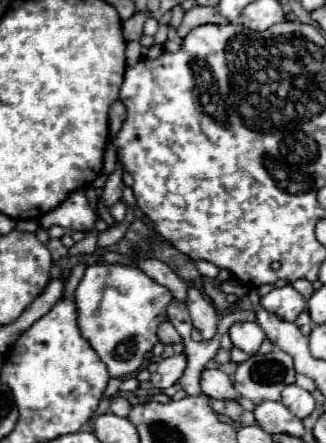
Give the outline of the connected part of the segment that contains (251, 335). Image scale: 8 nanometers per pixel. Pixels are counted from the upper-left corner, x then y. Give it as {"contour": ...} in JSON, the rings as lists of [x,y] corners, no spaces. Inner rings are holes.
{"contour":[[[238,322],[230,328],[232,344],[240,350],[244,350],[248,356],[258,354],[260,344],[266,340],[266,334],[256,322]]]}

